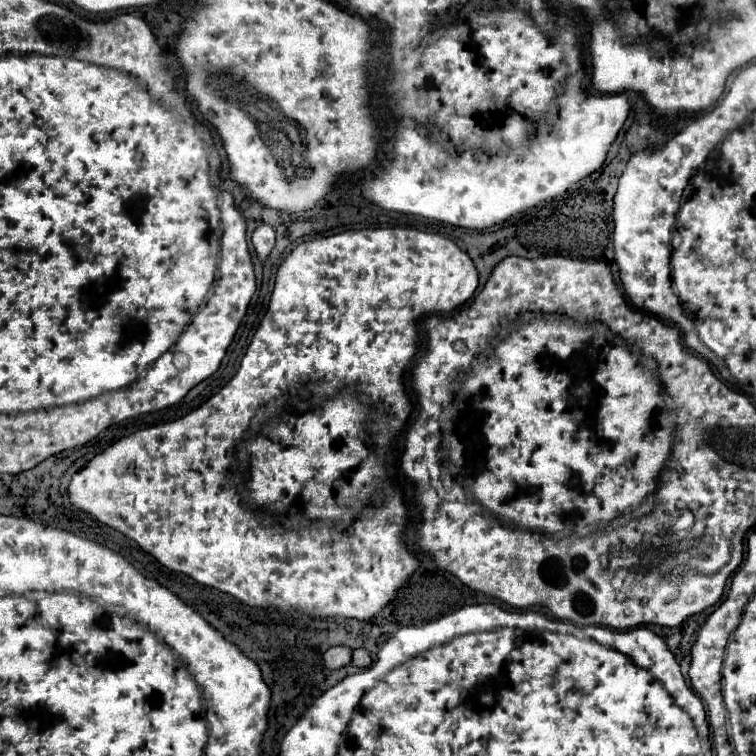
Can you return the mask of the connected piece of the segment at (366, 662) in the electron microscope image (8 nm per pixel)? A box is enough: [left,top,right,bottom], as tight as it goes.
[352,648,372,668]

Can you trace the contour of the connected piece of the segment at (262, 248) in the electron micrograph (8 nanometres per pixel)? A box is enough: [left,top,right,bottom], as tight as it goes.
[252,224,276,262]

